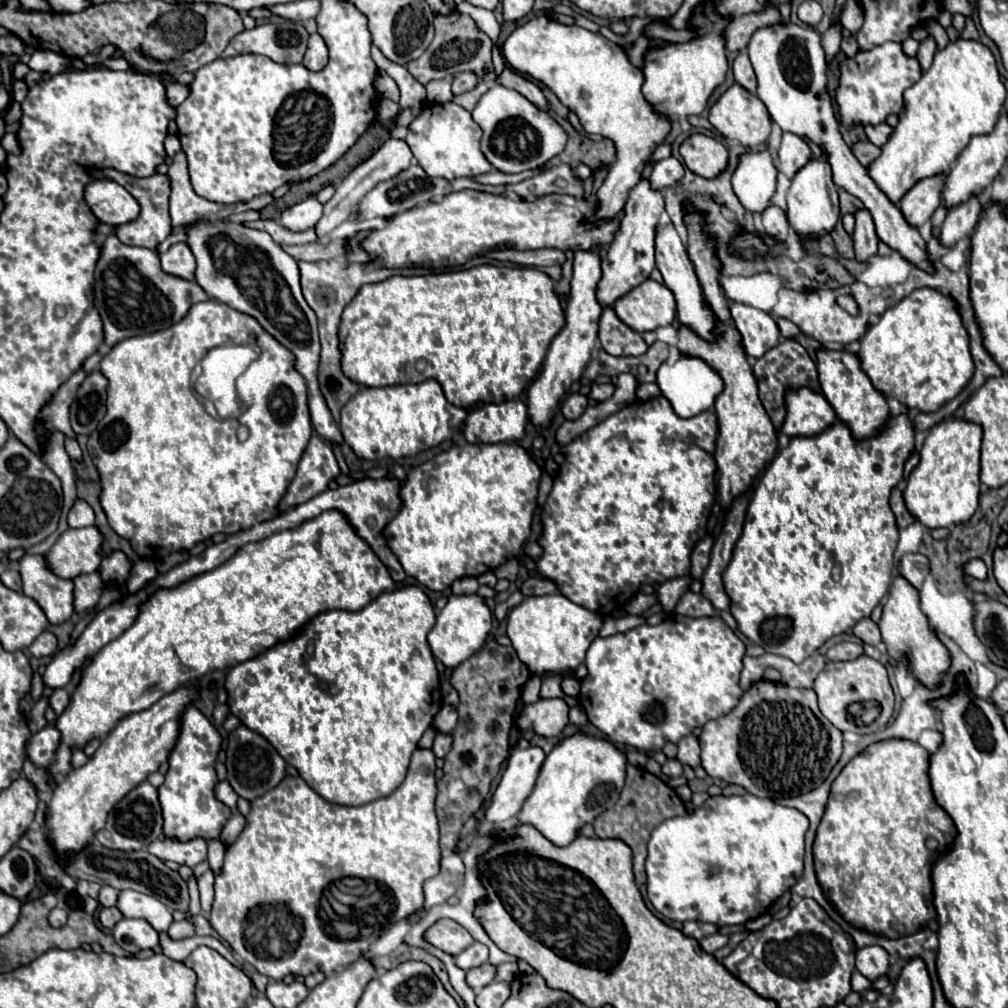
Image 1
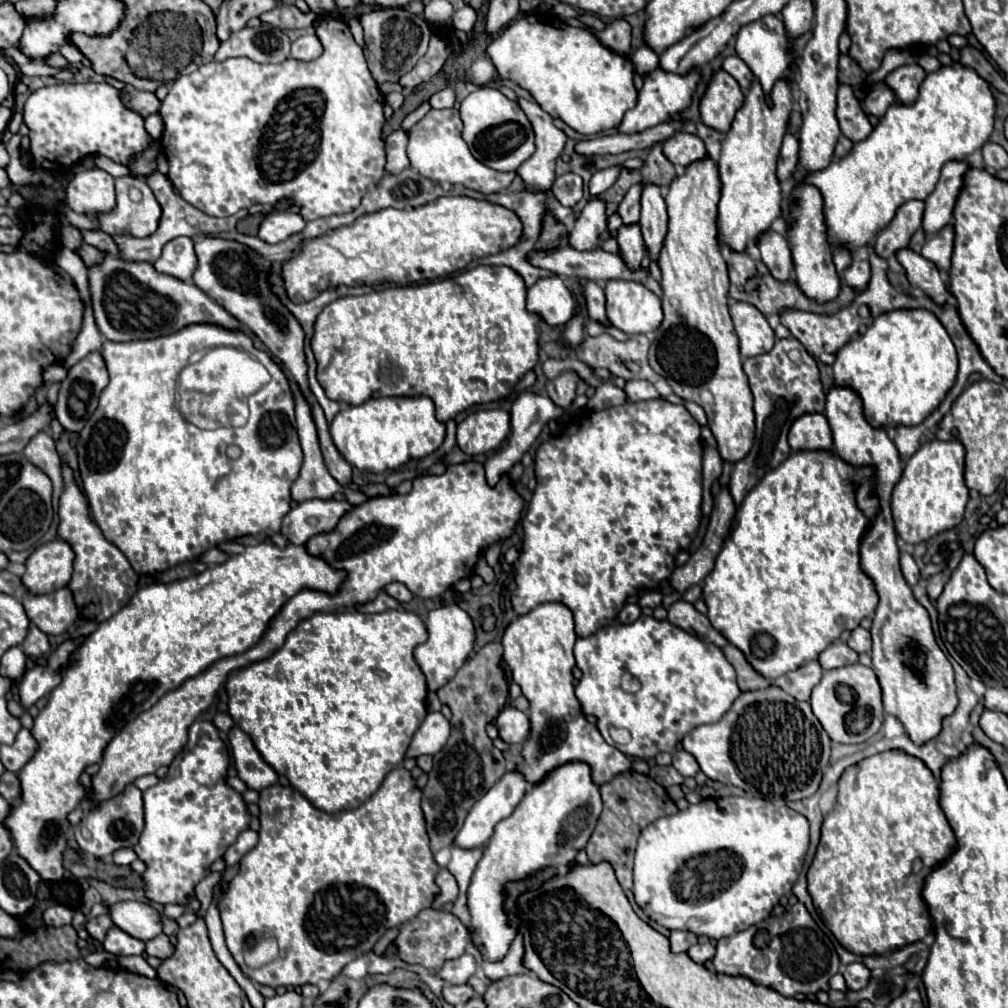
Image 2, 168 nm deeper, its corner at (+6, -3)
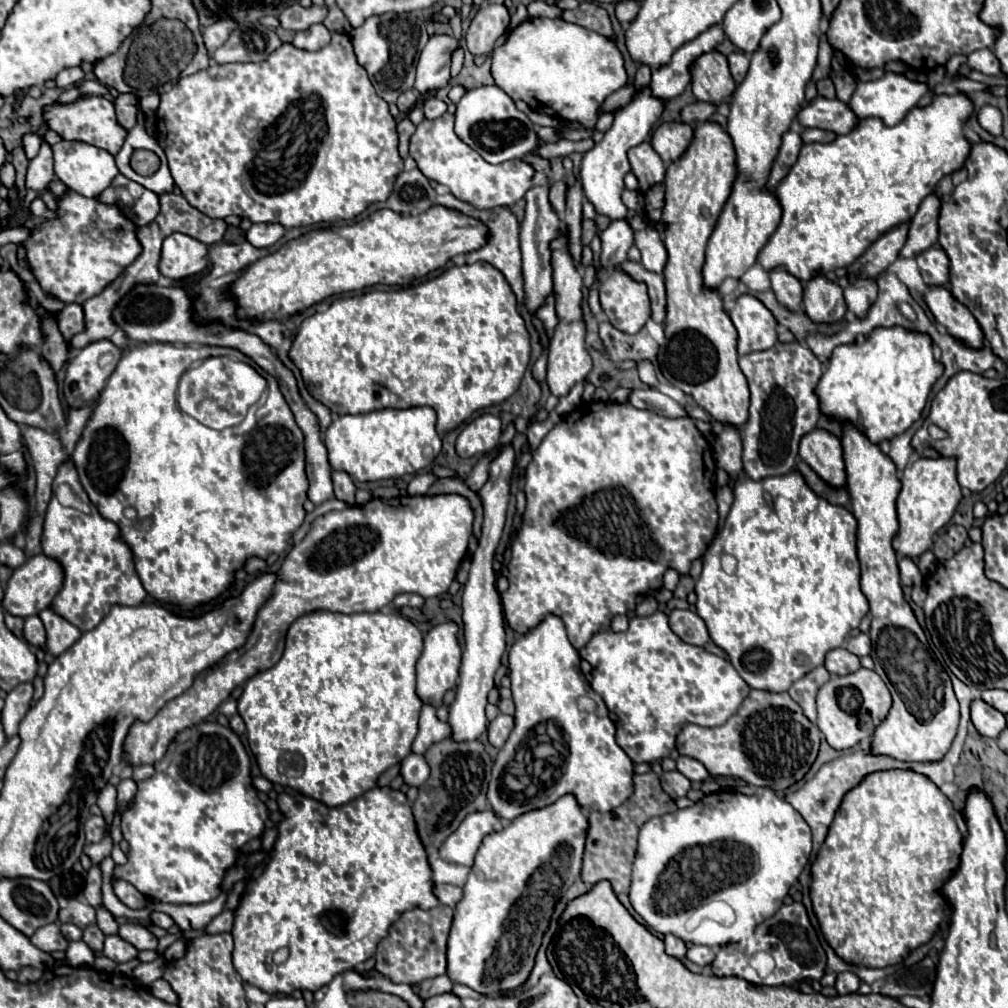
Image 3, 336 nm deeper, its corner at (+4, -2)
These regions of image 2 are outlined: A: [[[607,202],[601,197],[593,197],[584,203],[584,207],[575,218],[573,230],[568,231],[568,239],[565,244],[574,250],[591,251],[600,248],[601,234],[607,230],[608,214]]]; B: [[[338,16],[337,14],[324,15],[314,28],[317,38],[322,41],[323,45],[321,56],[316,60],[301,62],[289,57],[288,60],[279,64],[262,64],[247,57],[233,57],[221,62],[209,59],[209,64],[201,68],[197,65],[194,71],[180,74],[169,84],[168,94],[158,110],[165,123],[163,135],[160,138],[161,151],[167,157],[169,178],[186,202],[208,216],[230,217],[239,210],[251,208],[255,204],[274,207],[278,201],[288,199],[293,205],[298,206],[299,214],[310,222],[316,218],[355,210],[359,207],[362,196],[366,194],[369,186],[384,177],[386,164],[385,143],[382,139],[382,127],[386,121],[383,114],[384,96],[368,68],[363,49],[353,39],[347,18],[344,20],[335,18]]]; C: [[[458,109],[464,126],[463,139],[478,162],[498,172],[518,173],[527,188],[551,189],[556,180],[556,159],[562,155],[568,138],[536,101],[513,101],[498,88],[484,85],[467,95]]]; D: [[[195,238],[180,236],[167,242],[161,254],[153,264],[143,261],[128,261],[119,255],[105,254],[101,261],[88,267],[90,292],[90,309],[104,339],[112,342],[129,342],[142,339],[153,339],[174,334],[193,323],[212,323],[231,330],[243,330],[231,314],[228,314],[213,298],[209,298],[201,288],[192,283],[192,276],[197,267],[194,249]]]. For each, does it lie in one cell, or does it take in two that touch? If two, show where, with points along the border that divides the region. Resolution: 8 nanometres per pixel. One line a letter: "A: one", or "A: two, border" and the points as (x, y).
A: one
B: one
C: two, border (516, 101), (531, 124), (535, 144), (534, 151), (516, 170), (517, 172)
D: two, border (153, 264), (161, 273), (173, 275), (191, 283)

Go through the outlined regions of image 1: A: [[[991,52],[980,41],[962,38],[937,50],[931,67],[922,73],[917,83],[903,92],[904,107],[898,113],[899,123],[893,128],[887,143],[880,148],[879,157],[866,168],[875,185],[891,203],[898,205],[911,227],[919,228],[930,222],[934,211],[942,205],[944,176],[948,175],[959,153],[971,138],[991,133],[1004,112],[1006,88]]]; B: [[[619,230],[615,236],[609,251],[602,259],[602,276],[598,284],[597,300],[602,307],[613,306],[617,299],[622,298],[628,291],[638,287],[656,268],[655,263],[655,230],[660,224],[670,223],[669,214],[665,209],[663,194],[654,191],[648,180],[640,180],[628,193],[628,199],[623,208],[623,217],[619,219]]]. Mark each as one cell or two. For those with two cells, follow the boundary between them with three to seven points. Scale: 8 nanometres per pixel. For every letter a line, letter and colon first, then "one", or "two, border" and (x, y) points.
A: two, border (943, 176), (935, 174), (922, 178), (898, 201), (898, 204)
B: one

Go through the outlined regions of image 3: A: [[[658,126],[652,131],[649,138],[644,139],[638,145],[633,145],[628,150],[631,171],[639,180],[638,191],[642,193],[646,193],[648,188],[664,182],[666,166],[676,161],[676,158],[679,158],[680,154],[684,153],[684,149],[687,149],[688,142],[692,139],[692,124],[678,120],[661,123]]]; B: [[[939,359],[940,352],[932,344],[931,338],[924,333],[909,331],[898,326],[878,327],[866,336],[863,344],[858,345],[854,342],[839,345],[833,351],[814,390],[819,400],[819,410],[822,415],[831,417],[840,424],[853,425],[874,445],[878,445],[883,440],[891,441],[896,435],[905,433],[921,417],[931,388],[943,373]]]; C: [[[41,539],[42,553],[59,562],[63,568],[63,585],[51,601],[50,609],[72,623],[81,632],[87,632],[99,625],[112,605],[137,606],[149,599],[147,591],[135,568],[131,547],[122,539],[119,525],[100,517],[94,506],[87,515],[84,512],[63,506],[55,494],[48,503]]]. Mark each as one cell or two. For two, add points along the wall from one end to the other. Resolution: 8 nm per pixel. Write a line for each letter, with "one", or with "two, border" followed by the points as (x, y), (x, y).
A: two, border (649, 138), (650, 145), (666, 165)
B: one
C: one

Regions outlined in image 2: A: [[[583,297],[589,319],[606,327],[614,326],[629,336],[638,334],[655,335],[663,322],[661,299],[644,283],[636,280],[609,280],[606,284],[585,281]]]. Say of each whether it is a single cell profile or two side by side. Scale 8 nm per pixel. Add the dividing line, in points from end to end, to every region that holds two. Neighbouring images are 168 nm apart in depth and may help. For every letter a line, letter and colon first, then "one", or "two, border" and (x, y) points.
A: two, border (603, 286), (605, 313), (610, 324)

